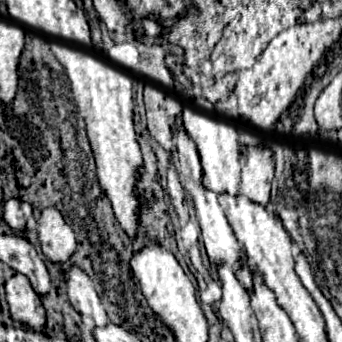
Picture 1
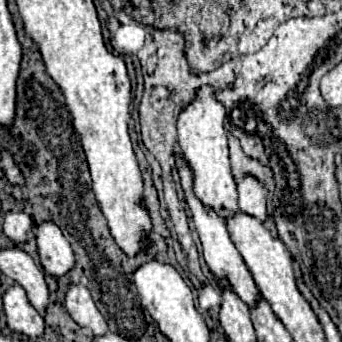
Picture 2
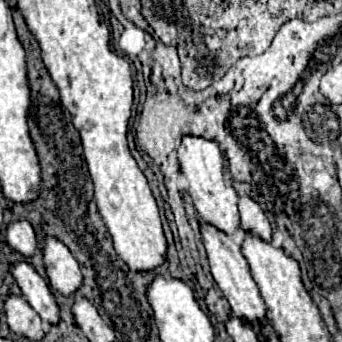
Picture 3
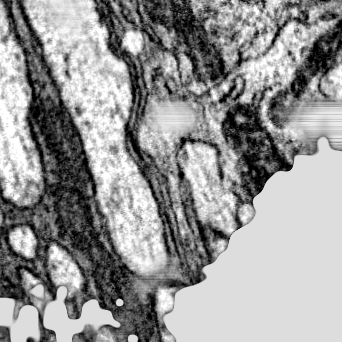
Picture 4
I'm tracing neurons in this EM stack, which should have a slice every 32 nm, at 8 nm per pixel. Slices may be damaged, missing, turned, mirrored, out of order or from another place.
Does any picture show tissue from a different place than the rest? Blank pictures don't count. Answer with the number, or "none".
none

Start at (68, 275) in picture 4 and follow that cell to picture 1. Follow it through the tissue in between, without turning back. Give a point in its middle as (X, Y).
(59, 244)

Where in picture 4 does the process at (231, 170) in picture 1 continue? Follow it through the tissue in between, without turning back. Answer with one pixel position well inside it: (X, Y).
(217, 210)

